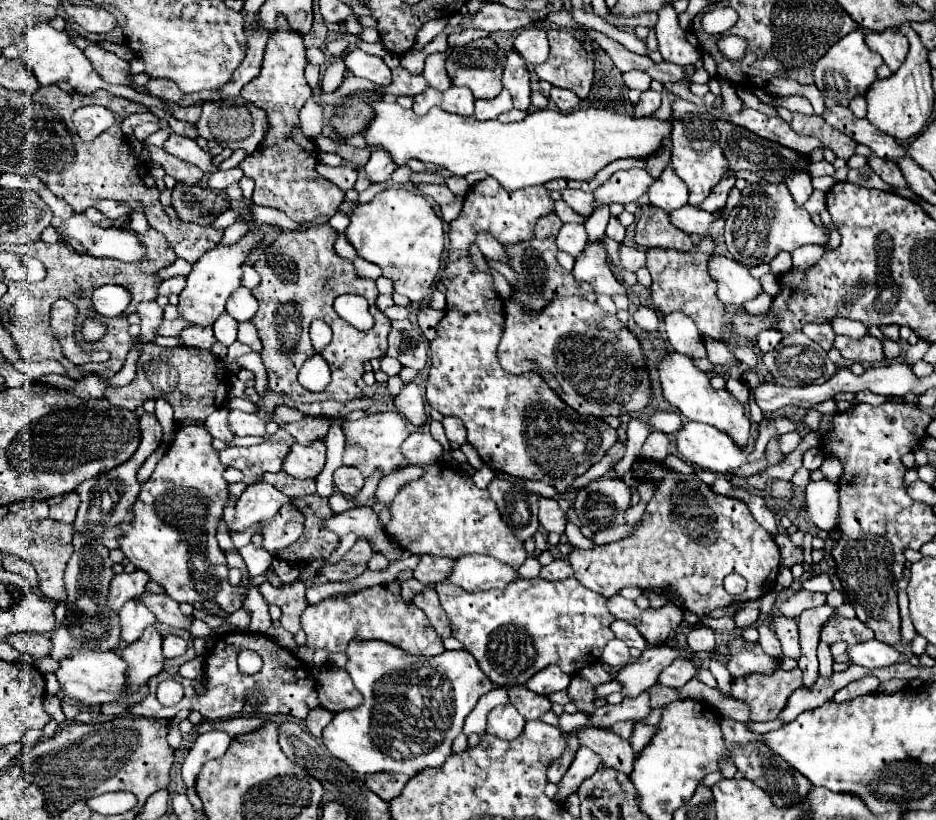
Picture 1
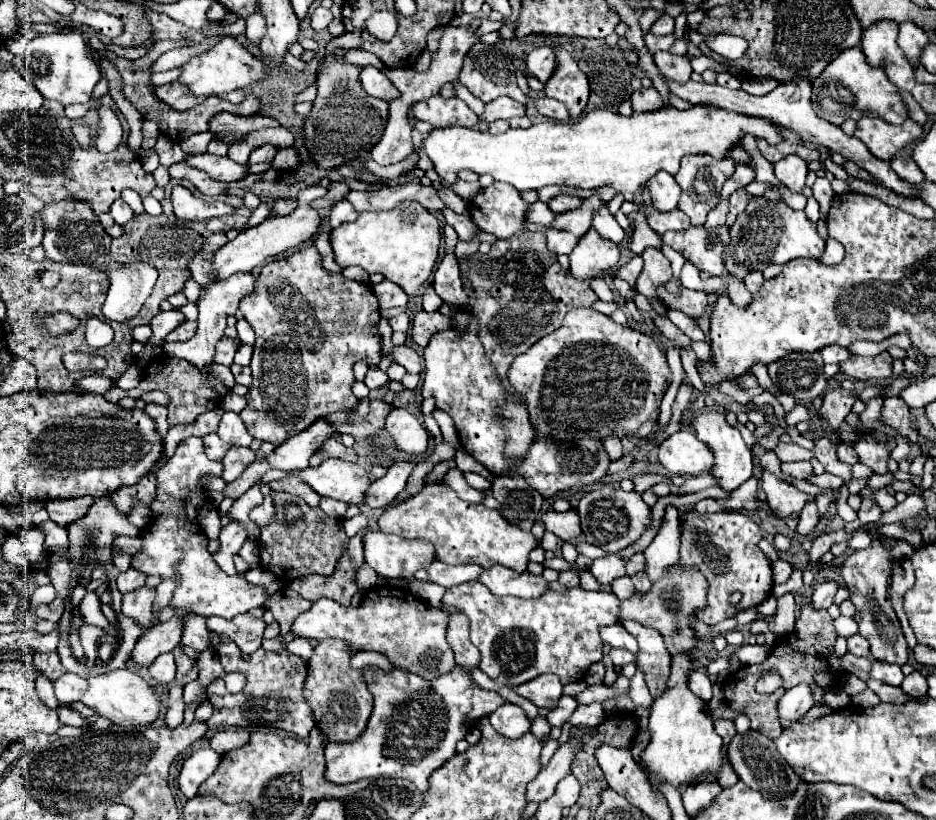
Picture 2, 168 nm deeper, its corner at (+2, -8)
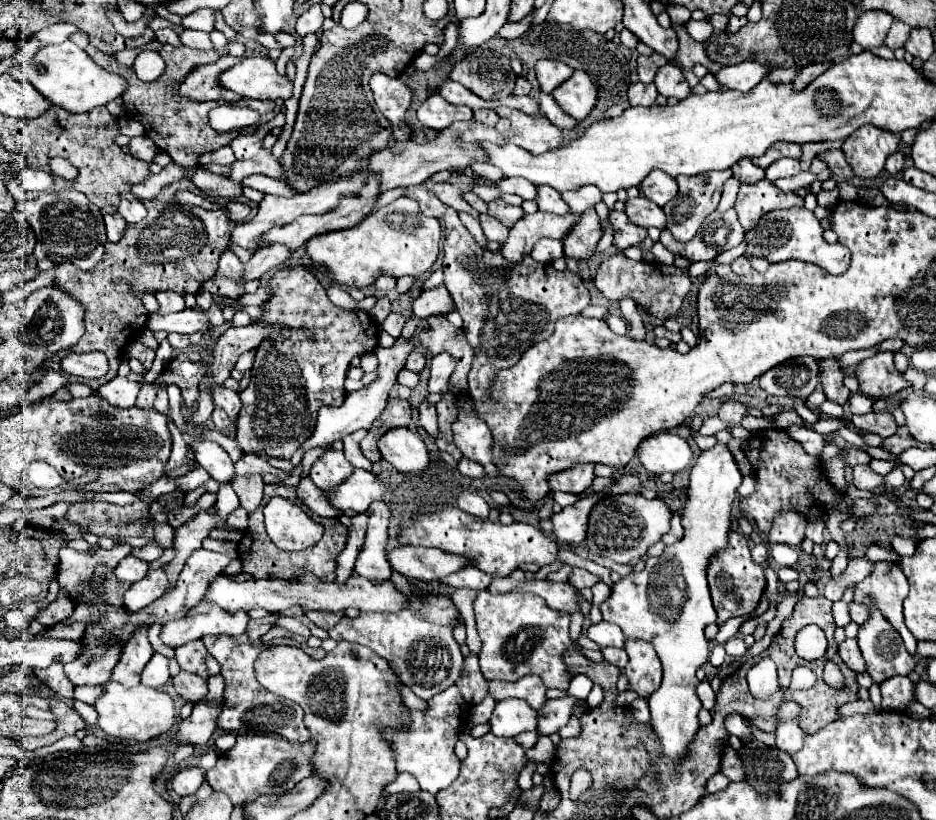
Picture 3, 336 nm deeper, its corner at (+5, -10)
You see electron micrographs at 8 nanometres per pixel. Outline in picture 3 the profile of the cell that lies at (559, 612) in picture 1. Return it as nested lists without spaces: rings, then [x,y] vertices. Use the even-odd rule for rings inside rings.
[[[479,591],[473,601],[477,631],[481,637],[481,673],[487,681],[517,681],[525,675],[539,675],[545,685],[567,689],[571,681],[569,667],[563,661],[565,651],[579,651],[569,637],[569,615],[549,609],[537,595],[491,595]]]

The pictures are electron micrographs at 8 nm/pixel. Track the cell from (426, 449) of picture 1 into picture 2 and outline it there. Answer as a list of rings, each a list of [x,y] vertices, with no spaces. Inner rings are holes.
[[[408,461],[394,463],[382,479],[378,479],[370,485],[366,505],[372,509],[382,509],[382,507],[390,505],[398,497],[398,493],[404,489],[412,469],[414,469],[414,463],[408,463]]]

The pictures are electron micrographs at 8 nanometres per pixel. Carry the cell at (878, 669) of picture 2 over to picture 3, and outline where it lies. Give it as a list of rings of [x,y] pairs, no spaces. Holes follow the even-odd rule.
[[[895,675],[891,679],[885,679],[879,687],[883,693],[883,709],[887,711],[903,711],[905,705],[915,699],[913,683],[909,677]]]

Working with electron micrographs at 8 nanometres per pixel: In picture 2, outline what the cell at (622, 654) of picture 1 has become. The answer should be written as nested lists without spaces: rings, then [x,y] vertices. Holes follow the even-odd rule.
[[[612,649],[610,651],[610,661],[612,661],[612,665],[616,665],[616,667],[624,667],[624,665],[628,665],[628,663],[634,663],[634,655],[632,653],[628,653],[626,649]]]

